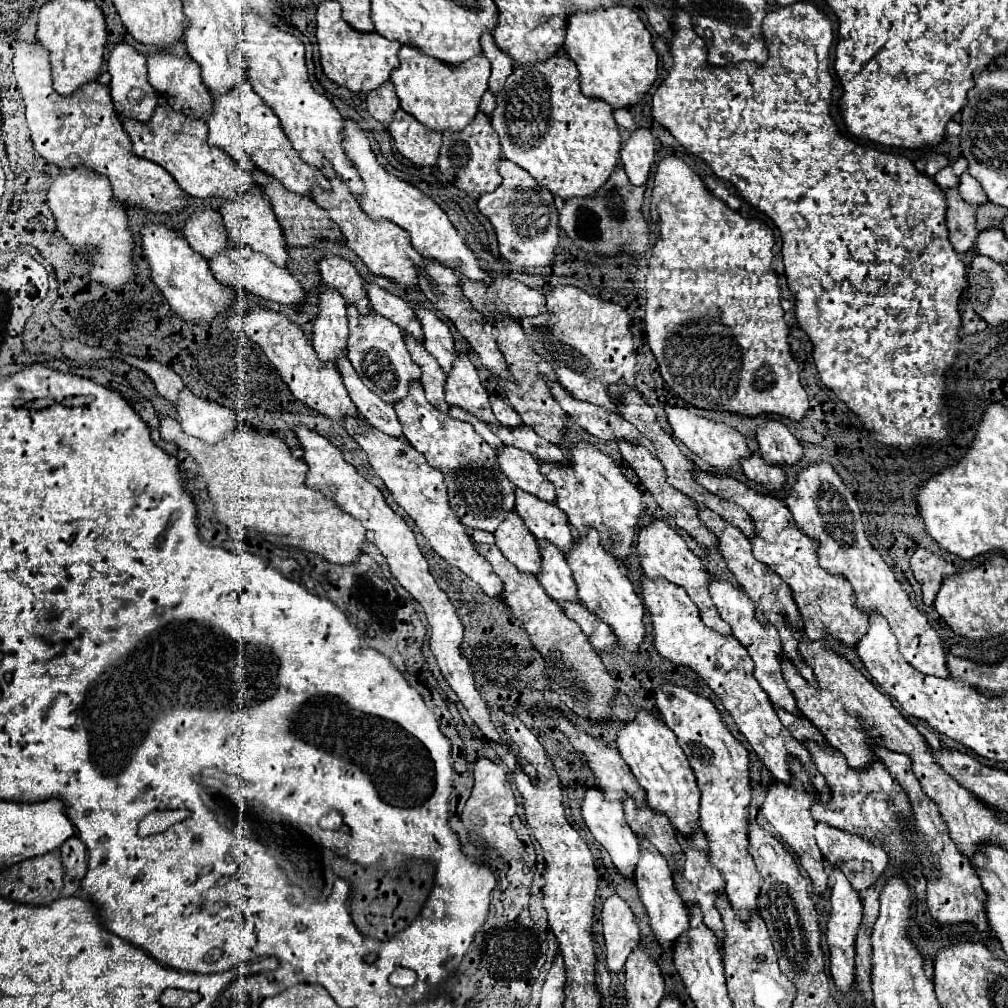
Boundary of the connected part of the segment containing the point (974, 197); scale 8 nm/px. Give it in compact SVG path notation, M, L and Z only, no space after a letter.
M964 172L960 176L960 184L958 190L962 194L962 198L966 202L970 202L972 206L978 206L982 202L986 202L986 194L982 194L982 186L978 186L978 182L974 180L974 176L970 176L970 172Z

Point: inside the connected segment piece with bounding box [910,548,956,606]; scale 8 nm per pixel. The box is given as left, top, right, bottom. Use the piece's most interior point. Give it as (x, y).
(929, 568)

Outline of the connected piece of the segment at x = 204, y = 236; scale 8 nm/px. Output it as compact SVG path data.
M196 208L194 214L186 220L182 232L188 244L204 258L214 256L214 252L226 248L228 244L222 216L212 208Z

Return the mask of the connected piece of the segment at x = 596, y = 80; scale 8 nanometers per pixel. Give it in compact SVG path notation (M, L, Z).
M616 4L570 14L566 20L564 50L578 64L582 92L606 100L614 110L638 104L658 76L658 54L652 48L652 34L628 6Z

